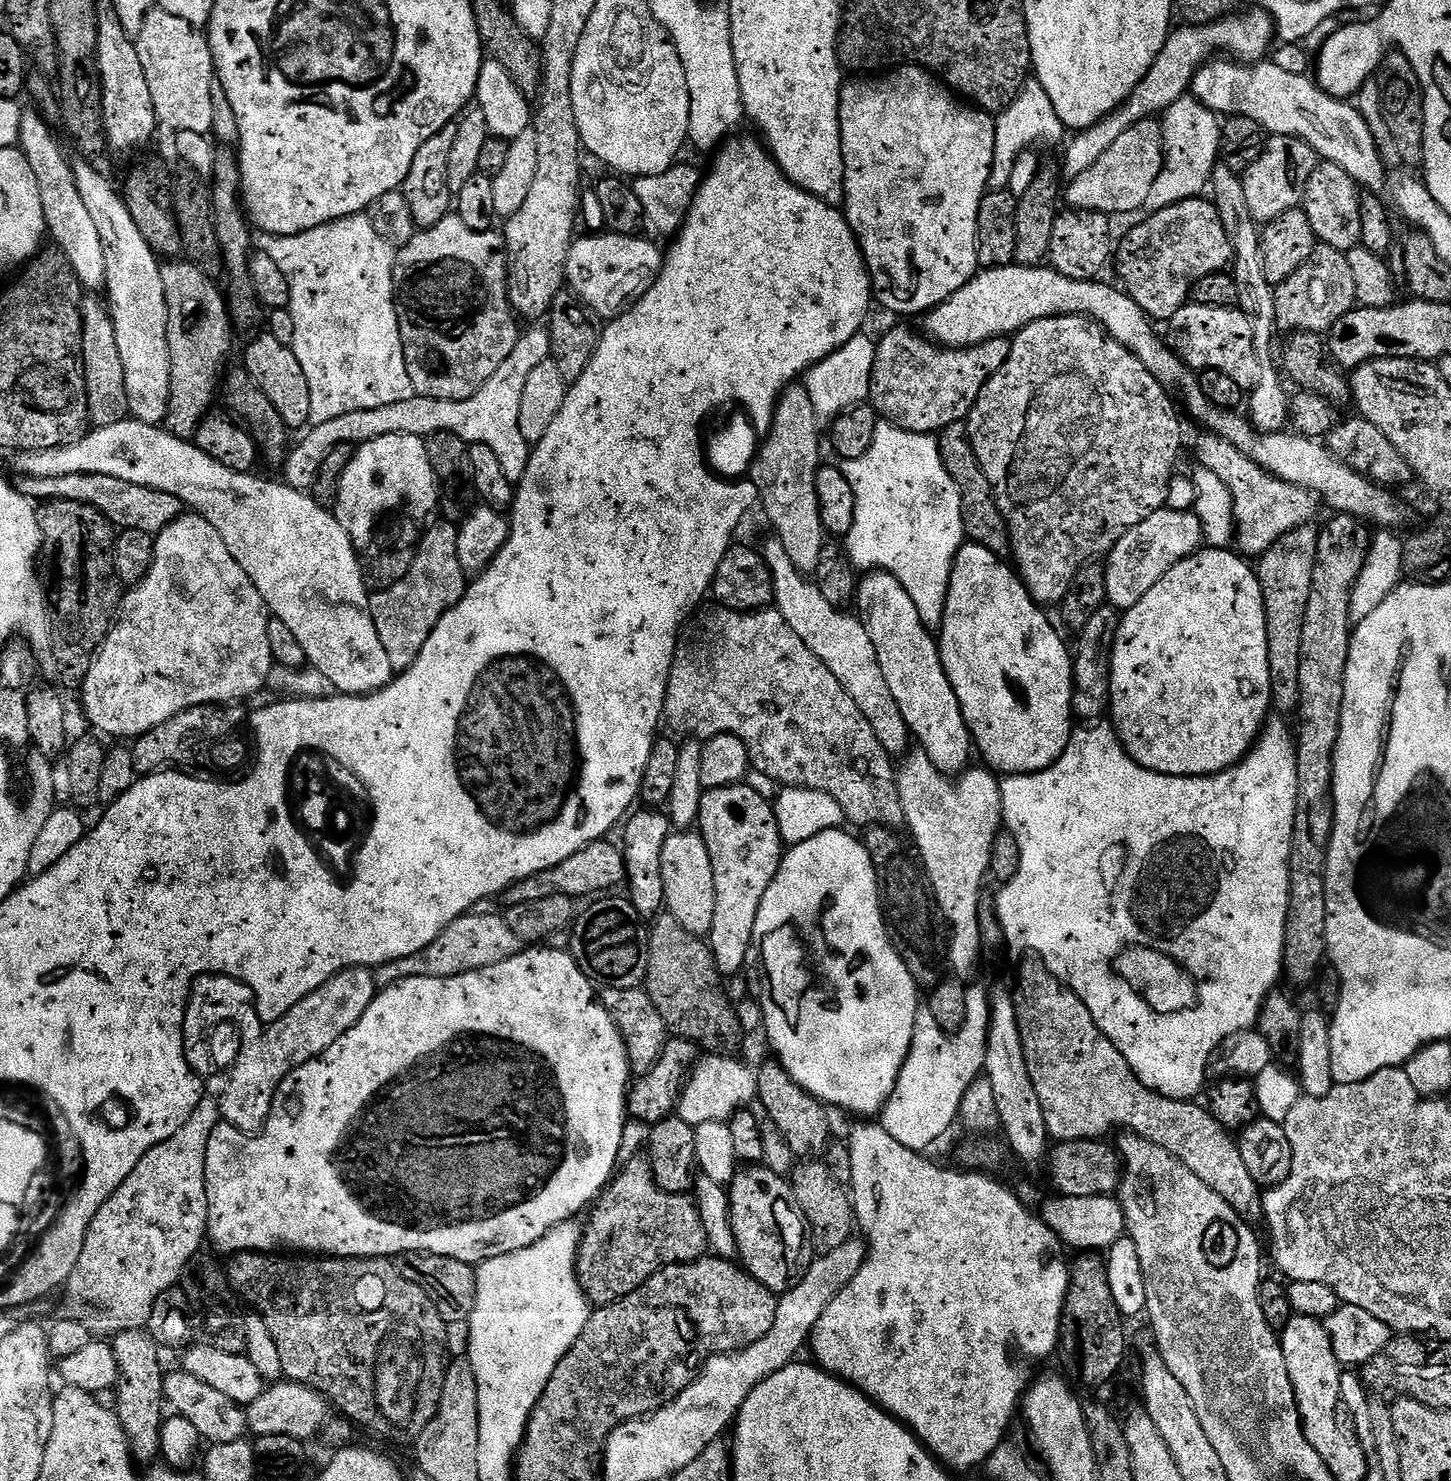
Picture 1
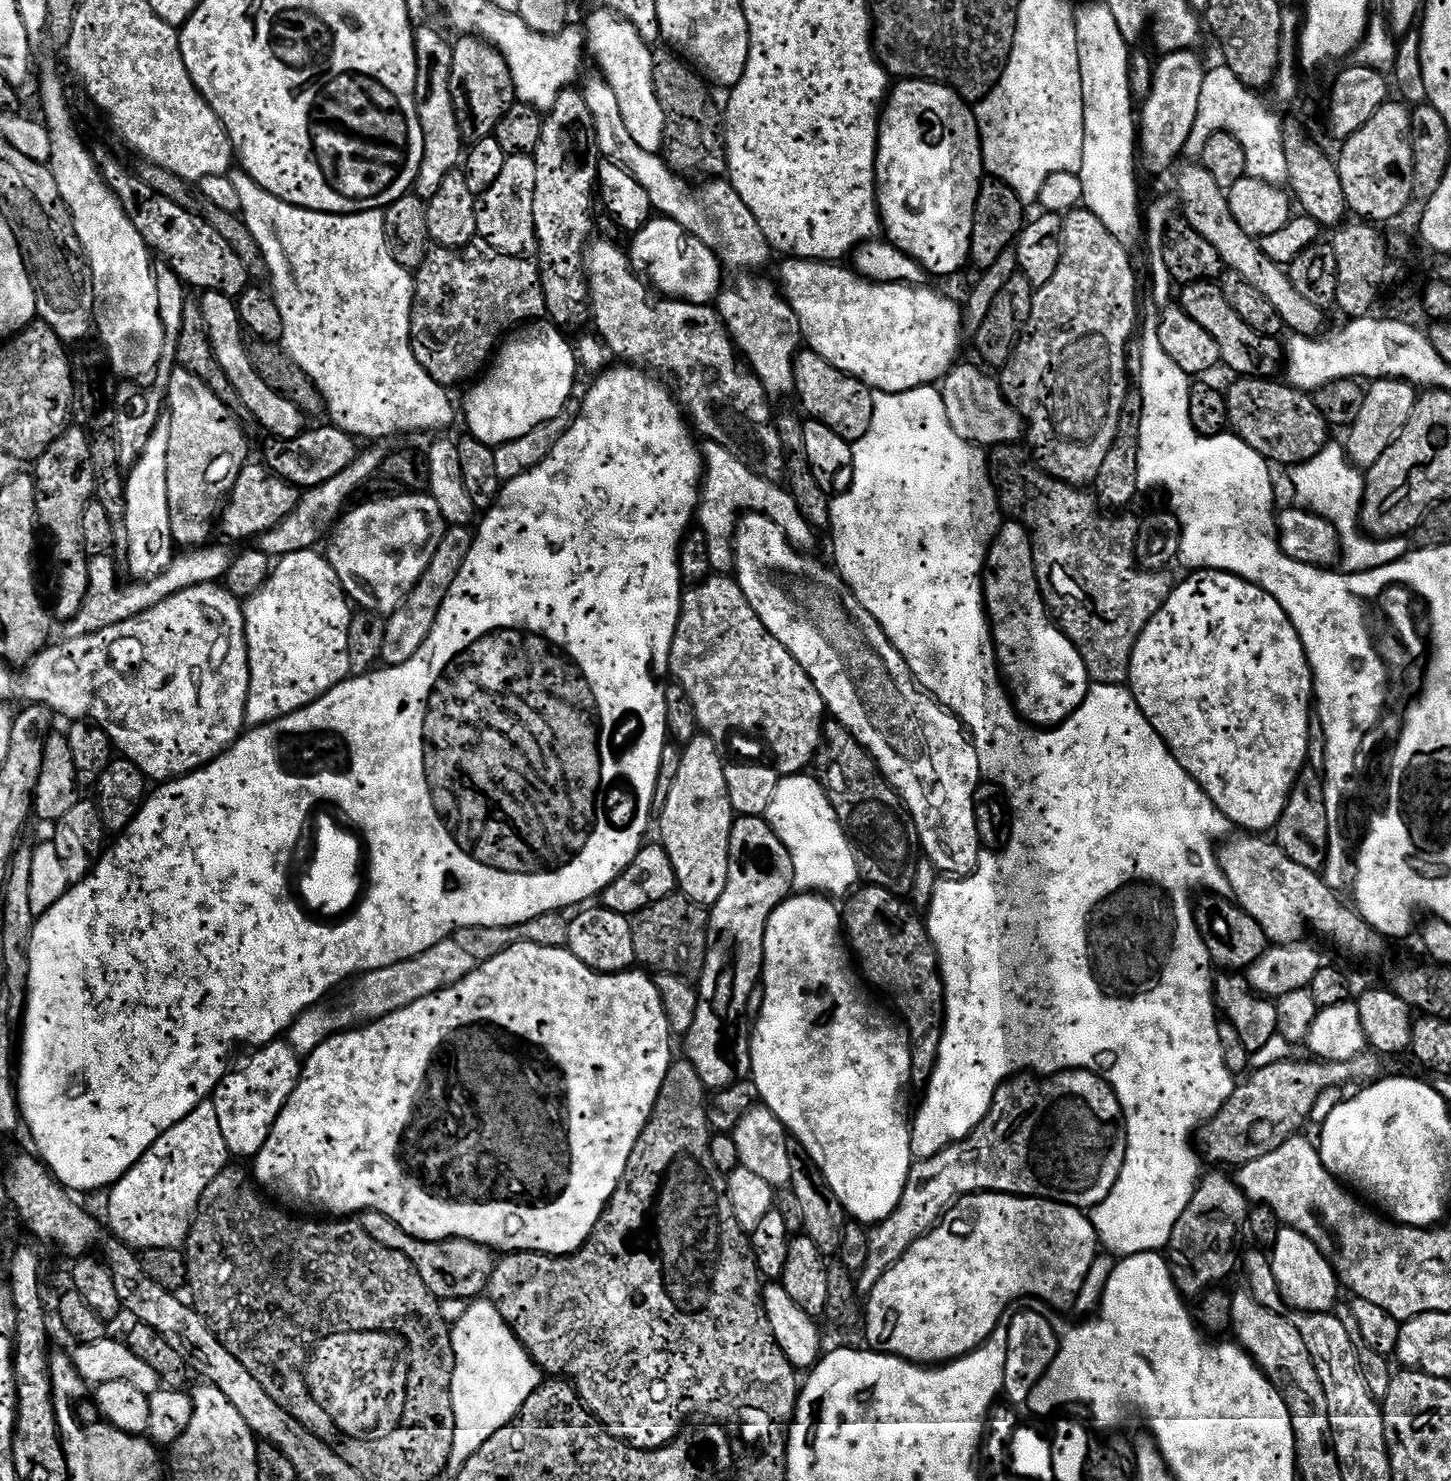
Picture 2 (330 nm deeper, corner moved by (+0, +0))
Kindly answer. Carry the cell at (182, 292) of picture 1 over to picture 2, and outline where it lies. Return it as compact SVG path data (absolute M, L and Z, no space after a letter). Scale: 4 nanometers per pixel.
M179 366L169 379L166 416L170 422L170 450L166 454L170 530L181 549L191 550L213 539L212 528L214 532L214 525L232 495L233 481L249 459L248 440L236 421L237 413L230 411L202 378L194 378L190 370Z

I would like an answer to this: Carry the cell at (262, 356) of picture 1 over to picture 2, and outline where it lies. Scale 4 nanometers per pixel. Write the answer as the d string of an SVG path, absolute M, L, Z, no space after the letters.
M204 292L198 303L202 310L202 318L206 318L206 330L210 334L210 342L214 354L218 358L218 366L230 378L230 386L238 390L238 398L242 398L247 415L252 415L269 433L269 437L285 440L298 438L306 430L306 415L282 394L276 393L262 382L258 370L250 360L246 332L240 322L240 310L237 301L231 296L223 296L220 292Z

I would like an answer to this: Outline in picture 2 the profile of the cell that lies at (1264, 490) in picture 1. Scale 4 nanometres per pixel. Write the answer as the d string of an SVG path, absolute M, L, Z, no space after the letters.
M1374 380L1367 385L1362 402L1362 414L1347 429L1346 451L1349 460L1361 470L1367 470L1386 454L1386 450L1402 434L1406 422L1414 414L1418 392L1407 380Z

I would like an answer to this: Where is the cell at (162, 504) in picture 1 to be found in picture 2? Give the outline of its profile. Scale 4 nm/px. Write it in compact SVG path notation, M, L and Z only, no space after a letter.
M245 463L232 485L232 495L225 503L219 517L218 528L232 540L259 538L271 528L276 528L295 509L301 493L290 482L271 472L263 463Z

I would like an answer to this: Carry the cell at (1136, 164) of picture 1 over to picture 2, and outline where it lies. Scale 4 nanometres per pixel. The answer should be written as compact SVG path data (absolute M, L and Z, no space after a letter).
M1191 49L1165 53L1153 69L1151 92L1143 103L1143 112L1140 112L1138 144L1143 167L1145 164L1156 174L1168 169L1178 156L1181 157L1192 132L1206 71L1206 66L1196 54Z

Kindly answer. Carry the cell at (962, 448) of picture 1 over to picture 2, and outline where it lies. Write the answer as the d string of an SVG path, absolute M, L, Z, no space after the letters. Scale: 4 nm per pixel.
M998 444L987 453L988 473L992 475L992 483L1000 497L1003 515L1021 524L1031 536L1036 581L1044 605L1054 623L1066 633L1070 642L1074 642L1078 654L1082 654L1089 681L1092 684L1127 685L1128 660L1132 657L1136 640L1142 630L1146 630L1150 618L1162 610L1166 598L1170 598L1174 580L1168 577L1167 571L1148 572L1137 562L1136 543L1140 529L1137 517L1116 514L1111 520L1108 517L1111 515L1102 514L1091 491L1055 480L1021 448L1016 444Z

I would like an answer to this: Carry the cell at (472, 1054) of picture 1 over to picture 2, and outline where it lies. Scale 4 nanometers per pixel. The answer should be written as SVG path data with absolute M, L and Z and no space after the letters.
M515 944L502 954L498 954L498 958L483 961L453 988L444 988L438 994L430 994L430 998L422 998L394 1014L386 1014L381 1020L373 1020L371 1024L365 1024L346 1032L337 1032L336 1035L326 1042L322 1042L317 1049L308 1054L302 1064L300 1081L296 1083L296 1088L290 1094L286 1106L278 1114L278 1118L270 1130L270 1138L266 1138L266 1146L262 1146L262 1150L251 1161L250 1172L255 1183L273 1201L284 1206L293 1204L296 1208L313 1208L316 1212L328 1212L324 1214L332 1218L352 1218L365 1212L386 1214L386 1218L390 1218L390 1222L394 1222L399 1228L406 1230L406 1234L419 1240L469 1240L475 1244L483 1244L485 1248L495 1250L500 1254L542 1252L546 1256L570 1256L573 1252L577 1252L590 1238L598 1218L603 1214L604 1208L610 1202L610 1198L626 1170L626 1162L630 1162L630 1154L654 1110L658 1090L662 1090L666 1070L670 1070L672 1065L674 1059L672 1040L674 1041L674 1033L670 1030L670 1022L666 1018L666 1010L662 1006L662 994L658 994L656 981L647 971L629 970L615 974L595 972L593 968L583 964L573 952L569 952L567 947L551 948L550 946L534 946L533 944Z

